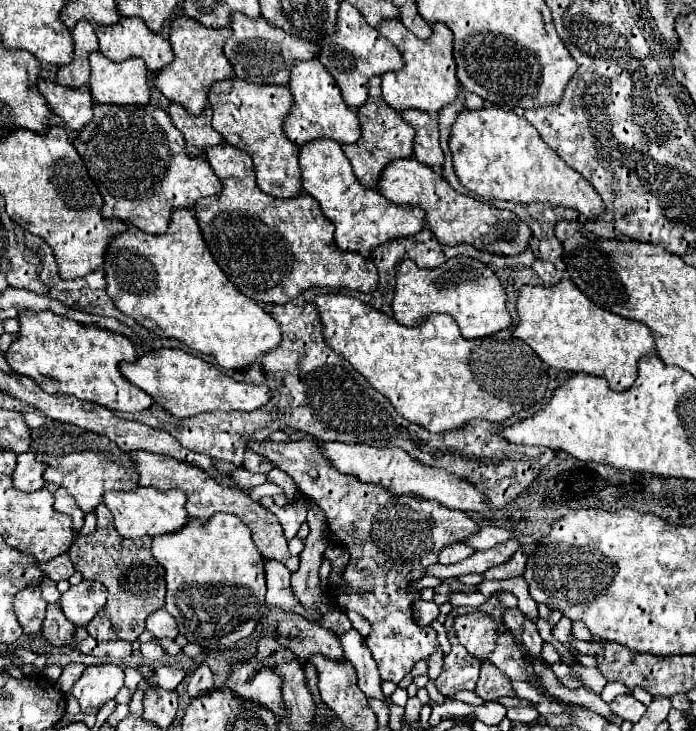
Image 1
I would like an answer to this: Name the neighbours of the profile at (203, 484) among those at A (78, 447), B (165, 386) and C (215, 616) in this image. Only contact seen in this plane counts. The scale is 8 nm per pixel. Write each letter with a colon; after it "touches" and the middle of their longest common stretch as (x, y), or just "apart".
A: touches (134, 467)
B: apart
C: touches (241, 520)

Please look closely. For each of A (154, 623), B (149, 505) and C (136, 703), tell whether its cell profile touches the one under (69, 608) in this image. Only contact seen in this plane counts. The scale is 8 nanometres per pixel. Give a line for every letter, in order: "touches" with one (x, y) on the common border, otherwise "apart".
A: apart
B: apart
C: apart

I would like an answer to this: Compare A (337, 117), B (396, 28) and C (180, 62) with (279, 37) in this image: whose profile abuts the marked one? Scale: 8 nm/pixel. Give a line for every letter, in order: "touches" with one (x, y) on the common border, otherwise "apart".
A: touches (294, 62)
B: apart
C: touches (225, 53)

